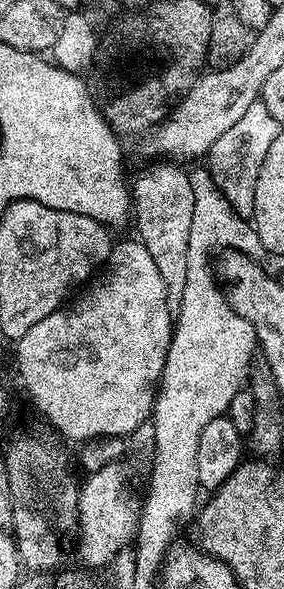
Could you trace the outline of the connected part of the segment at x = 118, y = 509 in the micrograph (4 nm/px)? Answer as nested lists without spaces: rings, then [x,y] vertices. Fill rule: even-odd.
[[[117,463],[110,467],[102,467],[102,471],[94,471],[83,478],[80,485],[80,498],[78,499],[78,511],[80,520],[78,522],[78,538],[80,542],[76,545],[76,553],[84,565],[92,569],[100,569],[107,566],[113,558],[123,549],[133,544],[136,536],[136,523],[138,520],[138,501],[132,498],[132,489],[128,486],[128,473],[123,469],[123,464]]]

